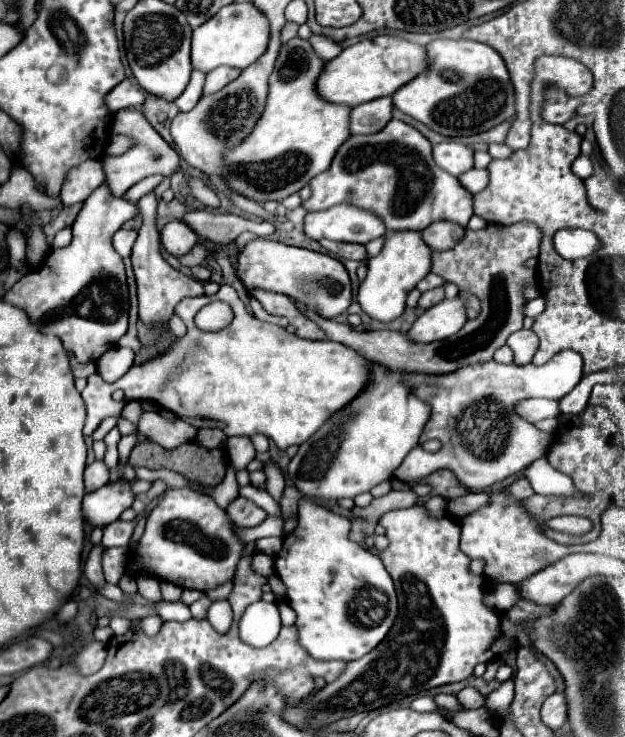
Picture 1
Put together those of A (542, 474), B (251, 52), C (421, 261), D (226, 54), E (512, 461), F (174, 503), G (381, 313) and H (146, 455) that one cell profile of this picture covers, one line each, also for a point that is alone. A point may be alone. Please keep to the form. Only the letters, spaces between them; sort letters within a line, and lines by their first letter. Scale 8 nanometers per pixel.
A
B D
C G
E
F
H

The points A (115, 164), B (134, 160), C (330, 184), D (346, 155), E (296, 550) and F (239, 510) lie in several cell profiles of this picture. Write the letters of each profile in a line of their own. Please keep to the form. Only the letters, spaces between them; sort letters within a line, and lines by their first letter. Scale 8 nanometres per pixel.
A B
C D
E
F

